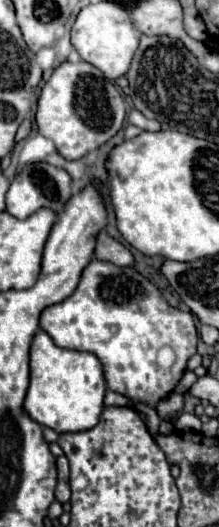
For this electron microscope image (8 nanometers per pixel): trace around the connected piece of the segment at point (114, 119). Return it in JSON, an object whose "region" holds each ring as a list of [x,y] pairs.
{"region":[[[62,62],[54,74],[50,76],[50,80],[44,84],[40,98],[38,98],[38,110],[36,110],[36,126],[38,132],[52,140],[56,150],[66,158],[66,160],[78,160],[82,156],[86,156],[88,152],[96,150],[98,146],[102,146],[104,142],[108,142],[120,128],[126,116],[126,108],[124,108],[124,100],[122,94],[116,86],[114,80],[106,78],[98,68],[90,66],[88,62]]]}

